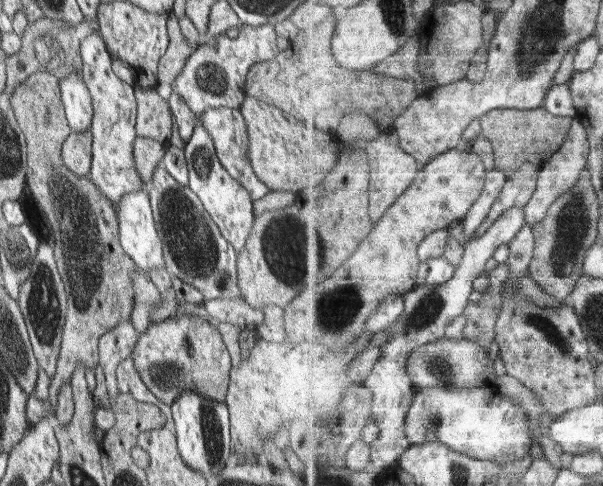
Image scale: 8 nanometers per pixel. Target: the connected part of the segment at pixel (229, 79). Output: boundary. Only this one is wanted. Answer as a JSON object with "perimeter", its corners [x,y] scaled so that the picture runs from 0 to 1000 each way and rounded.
{"perimeter":[[[401,49],[396,60],[398,68],[388,80],[362,72],[348,84],[337,86],[310,121],[299,156],[292,158],[287,179],[292,179],[294,193],[323,241],[330,241],[350,220],[398,222],[408,198],[406,169],[416,138],[423,130],[458,119],[466,105],[469,88],[464,86],[461,62],[453,51],[418,56]]]}

